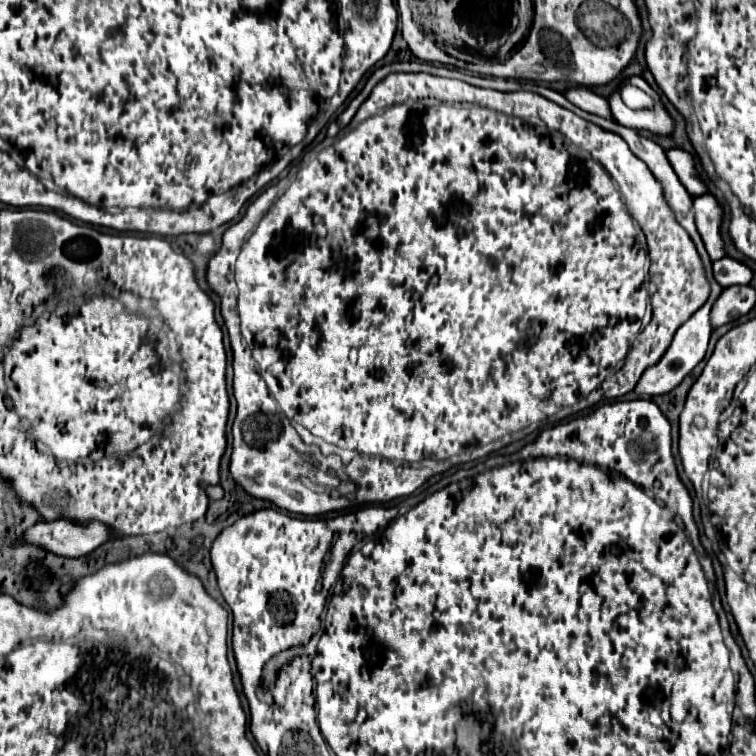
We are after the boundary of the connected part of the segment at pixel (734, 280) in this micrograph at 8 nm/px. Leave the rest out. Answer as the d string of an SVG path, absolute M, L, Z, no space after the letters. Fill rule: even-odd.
M726 256L726 258L714 262L714 278L724 288L734 286L734 284L750 284L752 270L746 264Z

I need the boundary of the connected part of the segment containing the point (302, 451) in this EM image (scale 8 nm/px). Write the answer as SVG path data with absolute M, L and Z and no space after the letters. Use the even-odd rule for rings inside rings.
M430 74L386 76L376 84L368 102L364 102L364 110L366 108L372 116L352 129L354 132L347 130L342 138L326 137L304 153L294 184L286 177L268 186L248 206L244 218L224 232L222 246L208 260L206 268L206 282L220 298L220 310L234 354L234 398L238 410L232 424L230 476L250 496L268 500L292 514L320 516L348 506L390 502L400 496L410 496L430 476L499 451L544 426L547 420L560 420L592 408L598 402L632 392L642 372L658 364L664 356L676 330L710 296L710 282L702 260L688 232L676 222L676 216L664 198L662 184L654 178L648 166L626 148L626 142L620 136L582 120L574 112L538 94L482 90L457 79ZM234 292L240 292L238 332L242 332L242 344L238 344L238 348L234 348ZM648 302L652 304L652 320L640 332ZM293 422L306 426L324 442L340 446L344 455L347 448L366 454L362 466L360 460L344 464L347 459L336 453L324 454L320 447L318 450L316 446L306 446L296 434Z

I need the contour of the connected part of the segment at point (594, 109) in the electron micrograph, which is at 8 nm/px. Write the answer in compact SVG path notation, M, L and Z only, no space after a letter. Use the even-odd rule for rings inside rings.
M572 88L564 94L572 104L576 104L580 110L584 112L590 112L590 114L598 114L606 120L614 120L612 118L612 112L610 112L610 104L606 98L594 94L592 90L588 88Z

